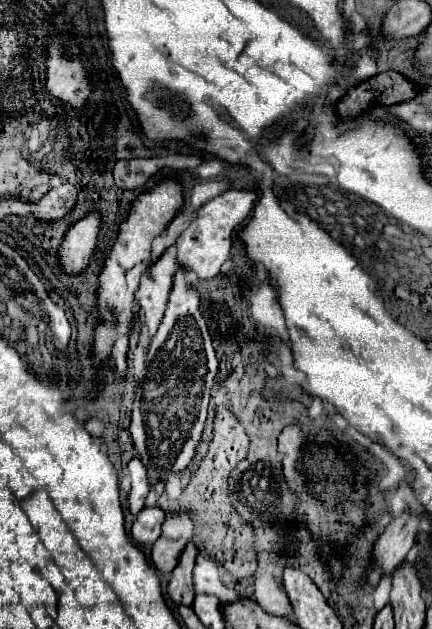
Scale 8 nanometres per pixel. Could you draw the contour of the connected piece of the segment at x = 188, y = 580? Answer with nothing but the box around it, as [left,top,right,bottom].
[167,541,197,605]

